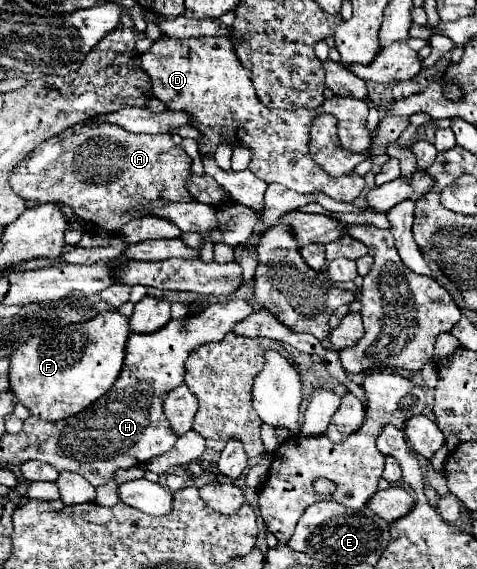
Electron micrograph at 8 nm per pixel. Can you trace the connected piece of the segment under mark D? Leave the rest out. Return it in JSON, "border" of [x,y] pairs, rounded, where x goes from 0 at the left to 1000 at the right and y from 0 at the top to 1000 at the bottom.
{"border":[[[333,67],[321,81],[296,95],[296,120],[321,141],[321,165],[354,186],[354,193],[392,193],[405,200],[405,221],[430,239],[430,253],[417,250],[421,271],[447,271],[459,246],[472,243],[488,257],[514,253],[530,264],[522,299],[556,320],[585,320],[631,341],[677,337],[711,355],[740,355],[761,334],[765,316],[748,306],[719,313],[694,313],[673,302],[648,274],[644,243],[652,207],[660,200],[702,200],[711,221],[711,250],[736,267],[761,267],[774,260],[769,200],[774,190],[761,176],[698,169],[686,172],[665,193],[564,193],[539,172],[526,127],[509,120],[493,95],[484,67]]]}

